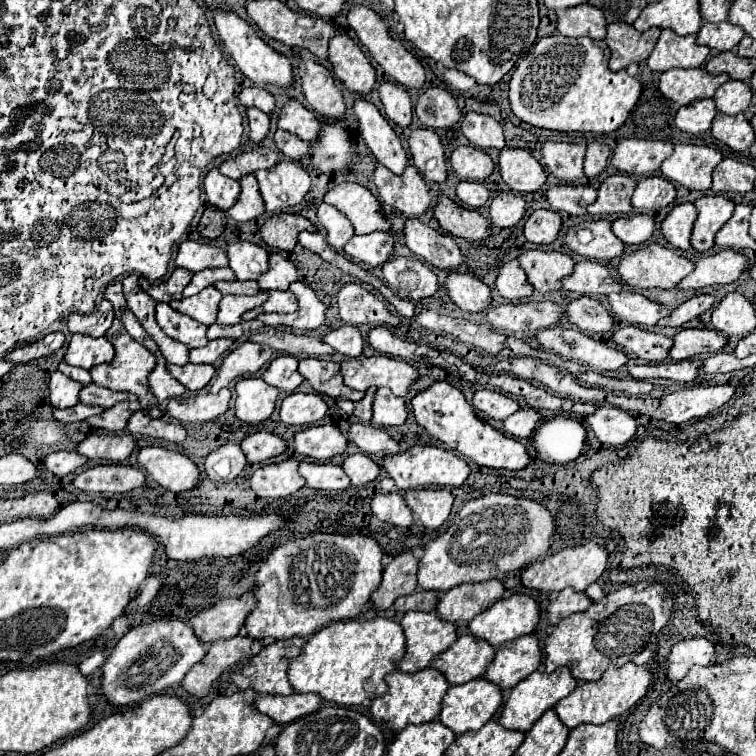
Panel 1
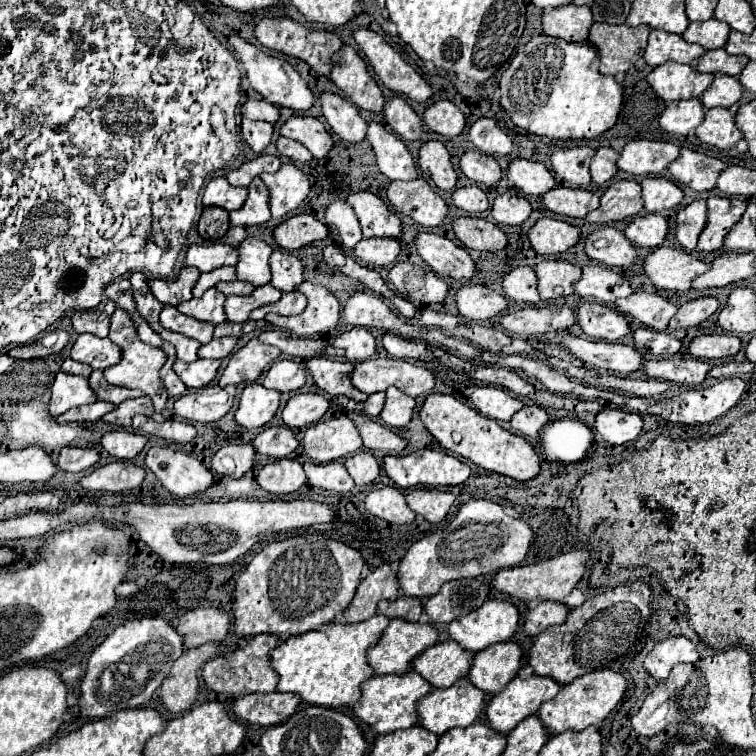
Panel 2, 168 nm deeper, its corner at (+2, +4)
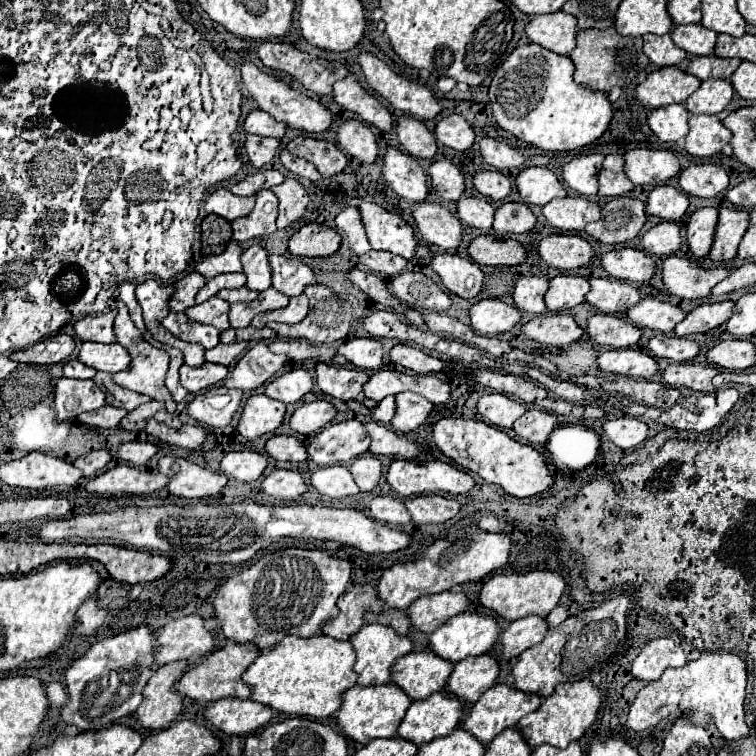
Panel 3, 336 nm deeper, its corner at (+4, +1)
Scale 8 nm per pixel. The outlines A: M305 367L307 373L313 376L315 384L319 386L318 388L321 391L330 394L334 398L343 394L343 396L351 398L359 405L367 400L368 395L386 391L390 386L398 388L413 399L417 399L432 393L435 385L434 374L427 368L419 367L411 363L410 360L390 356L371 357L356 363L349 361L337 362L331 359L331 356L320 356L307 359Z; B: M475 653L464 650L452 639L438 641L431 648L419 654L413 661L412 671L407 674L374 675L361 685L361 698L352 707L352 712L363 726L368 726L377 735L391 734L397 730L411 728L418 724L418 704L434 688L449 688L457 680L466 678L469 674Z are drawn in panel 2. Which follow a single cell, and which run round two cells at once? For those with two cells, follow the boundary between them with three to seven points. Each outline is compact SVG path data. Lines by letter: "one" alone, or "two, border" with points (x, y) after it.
A: two, border (354, 363), (350, 382), (367, 395)
B: two, border (412, 671), (420, 673), (434, 687)

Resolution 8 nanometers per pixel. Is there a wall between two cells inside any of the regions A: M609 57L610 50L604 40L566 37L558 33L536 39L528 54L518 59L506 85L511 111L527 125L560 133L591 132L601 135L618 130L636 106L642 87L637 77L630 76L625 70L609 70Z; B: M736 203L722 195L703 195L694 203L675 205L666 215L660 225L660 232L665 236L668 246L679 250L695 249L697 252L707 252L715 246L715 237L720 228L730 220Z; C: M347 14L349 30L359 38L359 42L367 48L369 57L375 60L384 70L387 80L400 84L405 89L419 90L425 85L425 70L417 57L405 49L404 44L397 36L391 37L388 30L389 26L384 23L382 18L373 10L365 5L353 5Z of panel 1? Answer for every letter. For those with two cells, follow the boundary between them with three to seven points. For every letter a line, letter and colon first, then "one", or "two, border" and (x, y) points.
A: one
B: two, border (694, 203), (697, 214), (690, 234), (689, 241), (692, 247)
C: one

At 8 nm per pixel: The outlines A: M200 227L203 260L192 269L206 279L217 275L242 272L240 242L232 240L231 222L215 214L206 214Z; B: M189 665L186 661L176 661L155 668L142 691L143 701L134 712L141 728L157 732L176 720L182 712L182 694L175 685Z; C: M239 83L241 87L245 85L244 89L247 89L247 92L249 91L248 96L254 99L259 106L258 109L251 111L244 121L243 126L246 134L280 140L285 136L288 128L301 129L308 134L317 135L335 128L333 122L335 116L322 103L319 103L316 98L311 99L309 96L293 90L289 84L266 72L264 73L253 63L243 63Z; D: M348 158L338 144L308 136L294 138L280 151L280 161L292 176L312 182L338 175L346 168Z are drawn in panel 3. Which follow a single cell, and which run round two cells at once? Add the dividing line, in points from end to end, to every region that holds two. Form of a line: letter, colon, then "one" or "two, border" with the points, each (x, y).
A: two, border (232, 240), (221, 252), (203, 256)
B: one
C: two, border (259, 108), (268, 112), (277, 121), (284, 122), (288, 127)
D: two, border (285, 148), (308, 160), (322, 177)

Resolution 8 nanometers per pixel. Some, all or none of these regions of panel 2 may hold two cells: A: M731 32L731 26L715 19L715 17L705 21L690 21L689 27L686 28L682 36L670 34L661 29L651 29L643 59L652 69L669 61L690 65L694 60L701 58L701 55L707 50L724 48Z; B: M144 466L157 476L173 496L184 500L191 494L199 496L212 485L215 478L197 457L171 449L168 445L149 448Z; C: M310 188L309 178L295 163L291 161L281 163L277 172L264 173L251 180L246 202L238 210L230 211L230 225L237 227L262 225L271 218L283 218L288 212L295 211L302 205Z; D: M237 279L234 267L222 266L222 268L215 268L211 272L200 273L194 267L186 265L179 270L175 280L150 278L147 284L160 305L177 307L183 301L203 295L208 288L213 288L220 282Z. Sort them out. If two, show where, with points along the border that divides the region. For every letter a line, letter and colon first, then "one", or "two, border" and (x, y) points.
A: two, border (682, 35), (687, 41), (698, 43), (705, 51)
B: one
C: two, border (260, 176), (260, 180), (268, 192), (269, 210), (272, 217)
D: two, border (200, 273), (192, 287), (192, 296)

